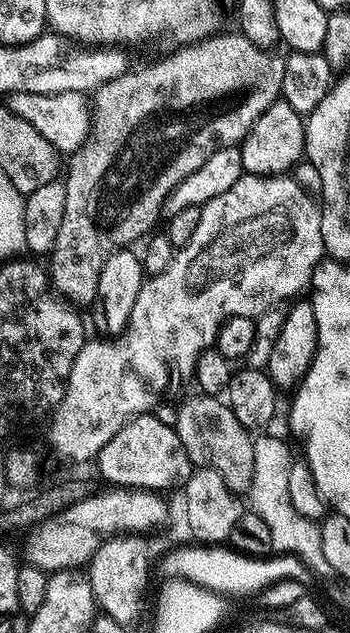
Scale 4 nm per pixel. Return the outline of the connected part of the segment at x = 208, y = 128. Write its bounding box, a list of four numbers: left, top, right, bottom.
[47,31,285,306]

